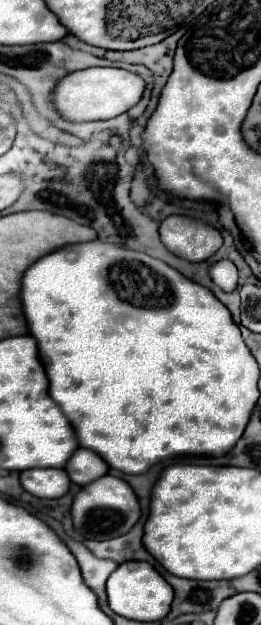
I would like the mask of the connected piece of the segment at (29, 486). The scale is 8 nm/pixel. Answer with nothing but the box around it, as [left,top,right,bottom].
[21,469,71,499]

